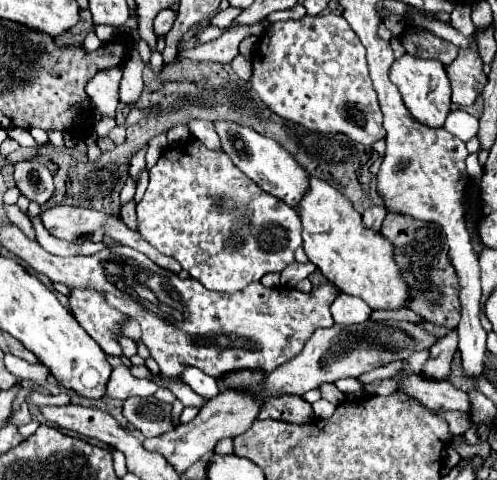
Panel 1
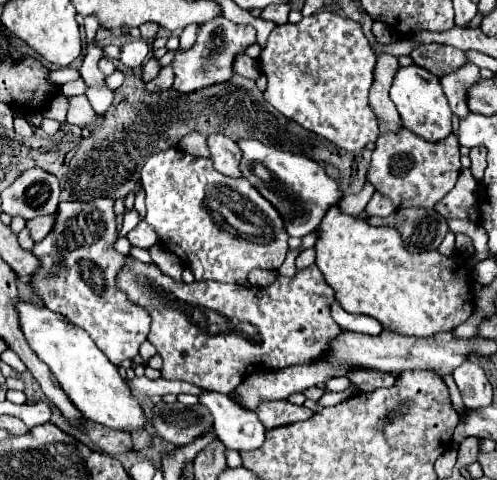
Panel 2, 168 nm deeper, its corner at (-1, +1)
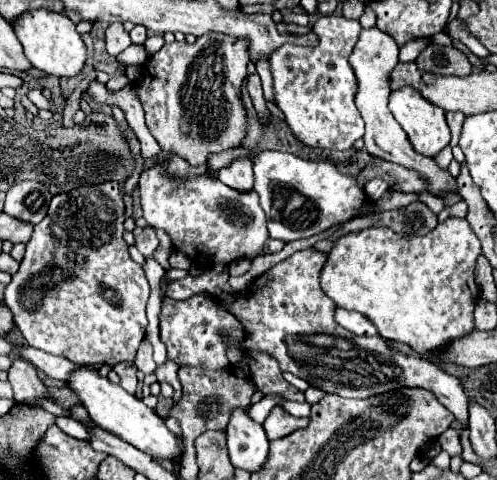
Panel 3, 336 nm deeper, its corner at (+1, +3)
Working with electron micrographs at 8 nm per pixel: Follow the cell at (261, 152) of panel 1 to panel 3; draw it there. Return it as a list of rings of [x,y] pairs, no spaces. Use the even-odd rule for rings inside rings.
[[[265,150],[255,156],[253,170],[255,170],[255,188],[253,190],[259,194],[261,208],[267,214],[269,236],[283,240],[283,242],[321,234],[337,224],[343,224],[355,216],[361,216],[363,208],[367,204],[371,204],[367,192],[357,184],[357,178],[339,172],[333,162],[311,162],[311,160],[303,160],[299,156],[293,156],[293,154]]]

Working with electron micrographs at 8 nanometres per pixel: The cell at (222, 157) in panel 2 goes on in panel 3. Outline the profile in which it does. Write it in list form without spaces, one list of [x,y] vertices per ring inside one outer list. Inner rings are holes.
[[[247,158],[235,160],[231,166],[219,170],[219,180],[237,192],[253,190],[253,164],[251,164],[251,160],[247,160]]]

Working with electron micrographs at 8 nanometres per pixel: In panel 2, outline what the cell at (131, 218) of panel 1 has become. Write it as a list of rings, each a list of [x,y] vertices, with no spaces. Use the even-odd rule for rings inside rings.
[[[141,222],[137,228],[133,228],[133,230],[127,234],[127,240],[129,240],[133,246],[139,246],[139,248],[151,248],[151,246],[159,244],[159,236],[155,234],[155,230],[149,228],[147,222]]]

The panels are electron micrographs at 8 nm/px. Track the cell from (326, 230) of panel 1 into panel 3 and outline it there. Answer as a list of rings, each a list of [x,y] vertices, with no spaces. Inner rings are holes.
[[[447,218],[445,222],[439,222],[433,232],[409,238],[403,238],[389,228],[367,228],[335,242],[321,270],[321,288],[339,308],[367,316],[385,340],[407,344],[423,358],[433,360],[451,340],[473,332],[473,306],[479,296],[475,262],[479,256],[481,244],[465,218]]]

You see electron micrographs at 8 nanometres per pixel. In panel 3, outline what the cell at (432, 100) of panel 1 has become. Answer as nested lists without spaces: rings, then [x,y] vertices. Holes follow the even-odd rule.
[[[405,86],[401,90],[395,90],[391,96],[389,96],[389,110],[391,114],[395,116],[395,120],[401,124],[401,128],[405,130],[411,146],[415,148],[415,152],[423,154],[423,156],[429,156],[429,158],[435,158],[451,140],[451,132],[449,132],[449,126],[445,122],[445,112],[437,106],[433,106],[431,102],[427,102],[417,90]]]

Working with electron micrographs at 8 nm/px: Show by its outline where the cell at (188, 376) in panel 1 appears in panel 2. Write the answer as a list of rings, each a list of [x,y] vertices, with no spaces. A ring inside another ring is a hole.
[[[203,390],[199,402],[209,408],[215,422],[215,432],[225,448],[231,450],[255,450],[265,440],[265,428],[257,420],[255,412],[245,410],[233,402],[227,394]]]

